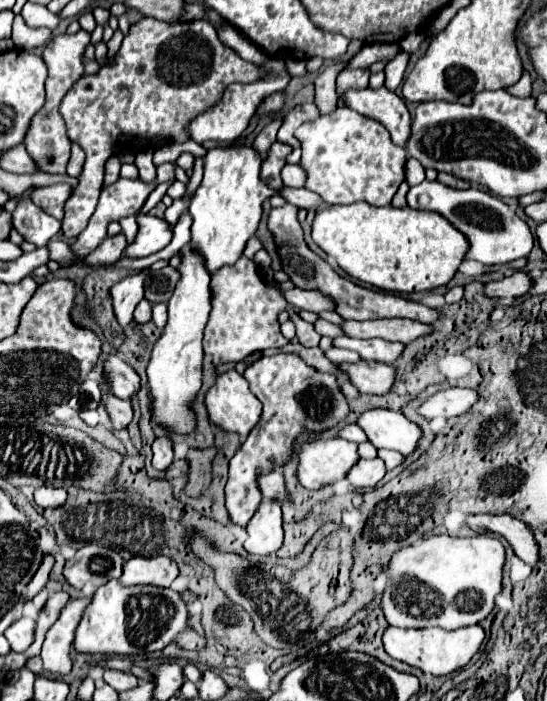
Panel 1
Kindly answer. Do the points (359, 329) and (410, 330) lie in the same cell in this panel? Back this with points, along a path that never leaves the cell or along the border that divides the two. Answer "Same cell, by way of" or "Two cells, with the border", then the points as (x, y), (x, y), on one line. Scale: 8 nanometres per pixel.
Same cell, by way of (385, 331)

